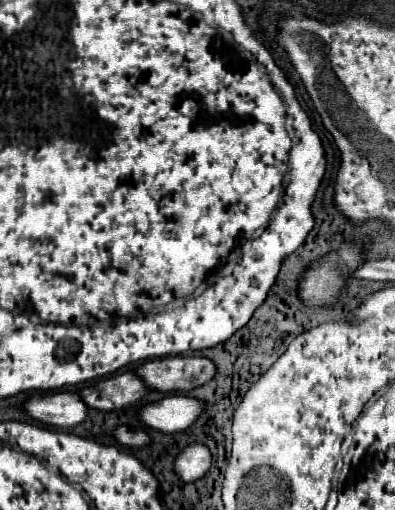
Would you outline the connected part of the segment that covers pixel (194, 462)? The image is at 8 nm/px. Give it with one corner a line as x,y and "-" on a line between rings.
202,443
188,445
178,457
176,457
176,471
186,479
186,483
192,483
208,473
212,467
212,453

